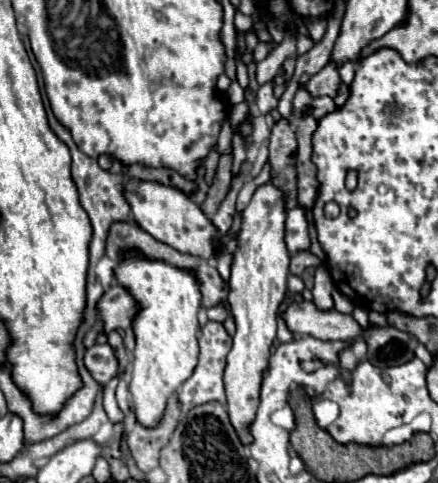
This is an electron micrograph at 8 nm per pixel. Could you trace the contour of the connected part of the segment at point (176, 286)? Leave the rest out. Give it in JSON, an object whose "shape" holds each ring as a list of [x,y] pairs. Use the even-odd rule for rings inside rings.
{"shape":[[[127,248],[113,270],[115,280],[137,302],[133,316],[135,350],[133,350],[133,414],[143,426],[155,426],[163,414],[165,402],[193,374],[199,346],[197,312],[201,308],[201,290],[195,270],[177,268],[165,260],[143,256],[137,248]]]}

